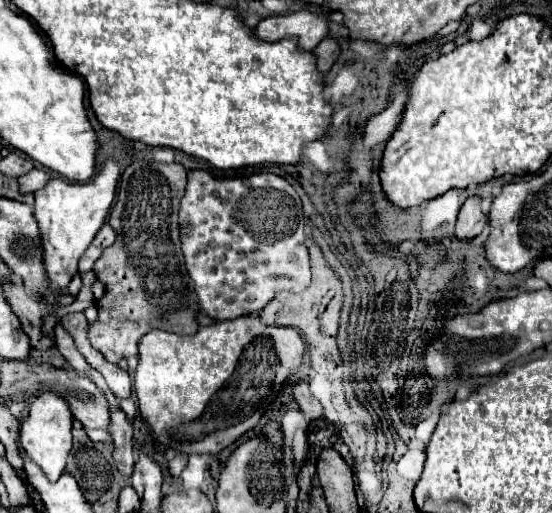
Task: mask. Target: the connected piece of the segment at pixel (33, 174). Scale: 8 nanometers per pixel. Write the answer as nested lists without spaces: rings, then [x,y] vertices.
[[[31,170],[29,174],[19,178],[19,192],[21,194],[33,194],[37,190],[41,190],[47,184],[47,176],[43,170]]]

